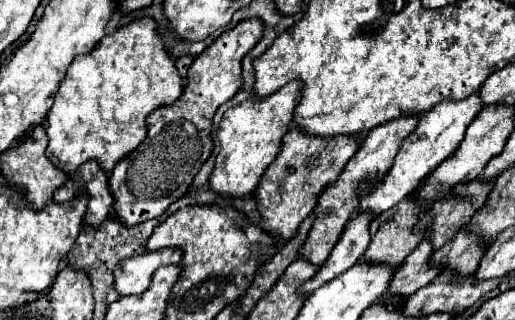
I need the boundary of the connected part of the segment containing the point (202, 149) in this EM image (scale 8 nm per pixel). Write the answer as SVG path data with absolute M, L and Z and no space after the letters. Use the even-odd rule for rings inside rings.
M257 17L239 21L233 29L229 29L221 37L217 37L199 57L195 57L195 61L187 73L187 85L183 89L183 95L175 103L151 111L151 115L147 117L145 141L133 153L123 157L109 175L109 187L111 187L111 195L115 199L115 215L125 225L137 225L147 219L163 215L163 211L171 203L175 203L179 197L183 197L187 193L193 177L197 175L197 171L209 159L209 155L213 151L213 141L211 141L213 115L219 109L219 105L229 101L243 87L241 59L245 57L245 53L249 49L253 49L257 45L261 35L263 35L263 21L259 21ZM185 123L191 123L195 129L185 129Z

